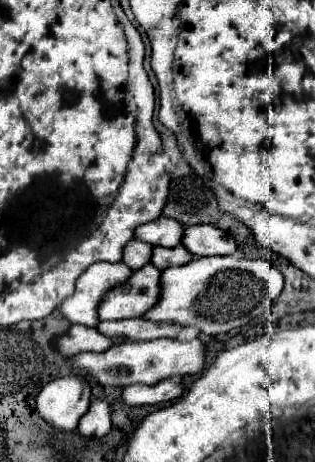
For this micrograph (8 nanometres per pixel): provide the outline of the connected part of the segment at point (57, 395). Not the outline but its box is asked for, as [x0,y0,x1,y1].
[37,374,91,430]

